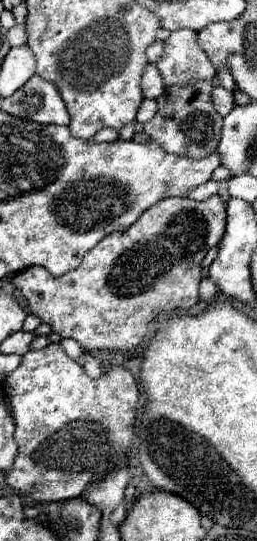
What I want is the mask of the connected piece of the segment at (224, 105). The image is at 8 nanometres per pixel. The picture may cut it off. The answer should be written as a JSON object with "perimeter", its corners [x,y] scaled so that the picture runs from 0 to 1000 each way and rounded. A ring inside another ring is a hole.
{"perimeter":[[[837,161],[821,172],[821,183],[829,183],[829,194],[837,194],[852,213],[883,213],[914,198],[907,194],[907,172],[868,165],[868,161]]]}

